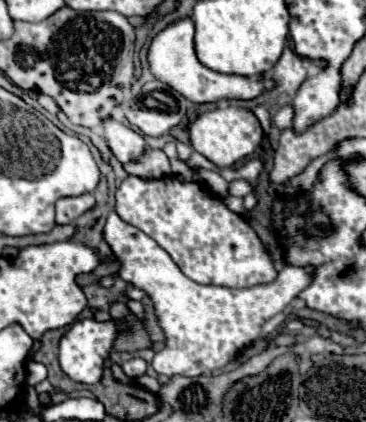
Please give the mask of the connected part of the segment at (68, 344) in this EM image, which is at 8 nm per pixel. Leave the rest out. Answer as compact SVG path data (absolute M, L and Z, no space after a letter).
M94 318L90 320L78 320L70 326L70 330L62 336L60 340L60 366L62 370L76 382L82 384L96 384L102 378L102 368L104 362L110 358L112 352L112 344L116 342L116 332L128 332L132 330L132 322L130 320L106 320L106 322L98 322Z

